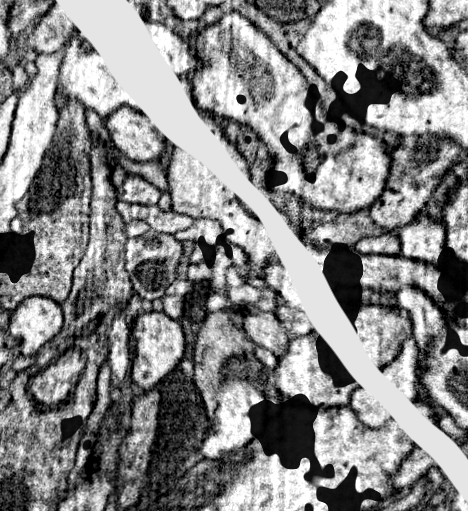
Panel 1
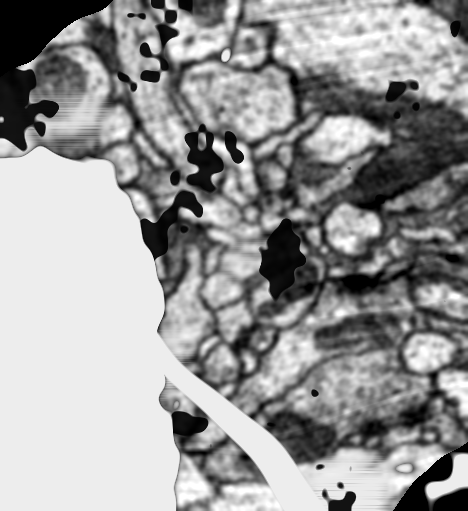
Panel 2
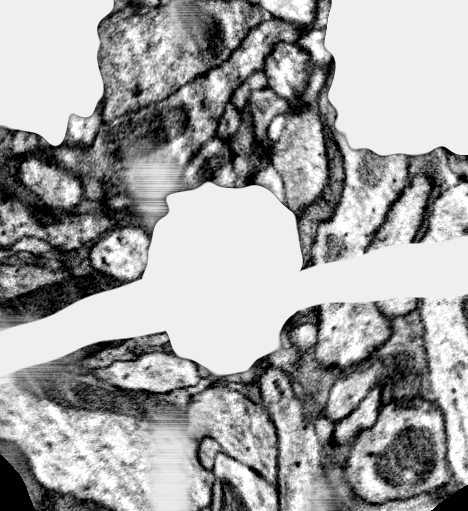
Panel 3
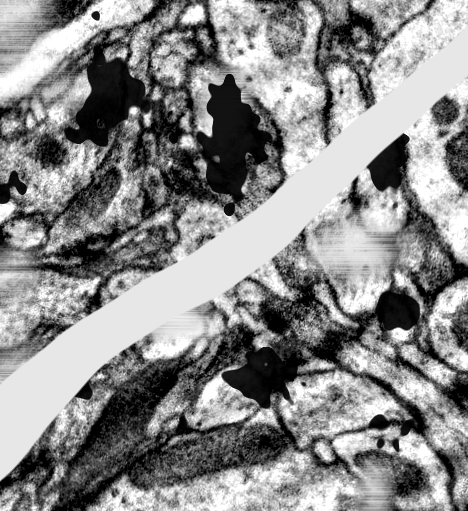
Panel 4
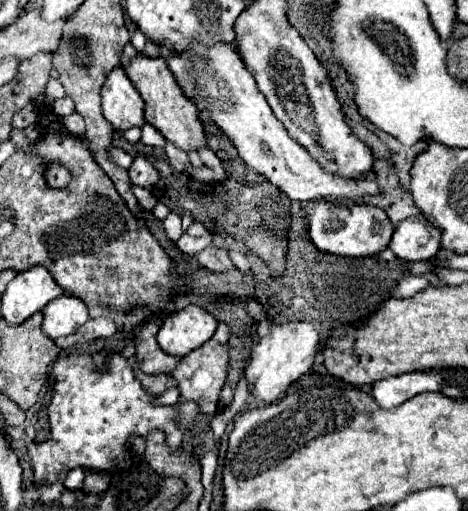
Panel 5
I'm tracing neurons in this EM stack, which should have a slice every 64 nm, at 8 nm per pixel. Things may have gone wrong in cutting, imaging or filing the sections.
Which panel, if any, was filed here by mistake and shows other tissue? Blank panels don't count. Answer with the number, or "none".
none

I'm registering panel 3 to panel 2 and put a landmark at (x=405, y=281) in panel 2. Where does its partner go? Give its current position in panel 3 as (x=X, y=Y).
(x=82, y=205)

